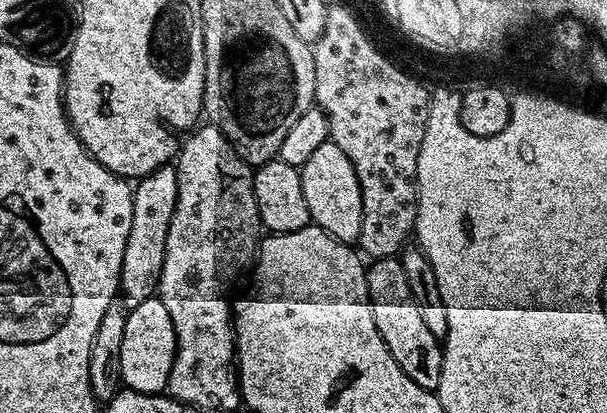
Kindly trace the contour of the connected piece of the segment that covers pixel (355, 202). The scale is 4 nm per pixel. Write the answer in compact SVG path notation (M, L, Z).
M330 140L319 144L319 148L315 148L315 153L308 158L307 164L299 169L312 225L316 229L325 230L338 243L356 243L363 228L363 196L351 160L347 160L343 151Z

